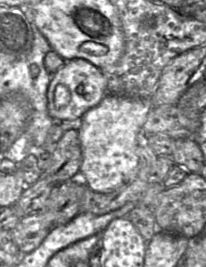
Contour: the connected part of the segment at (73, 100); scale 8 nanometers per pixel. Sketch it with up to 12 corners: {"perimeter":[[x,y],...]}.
{"perimeter":[[74,58],[47,90],[54,121],[73,120],[108,94],[100,68]]}

